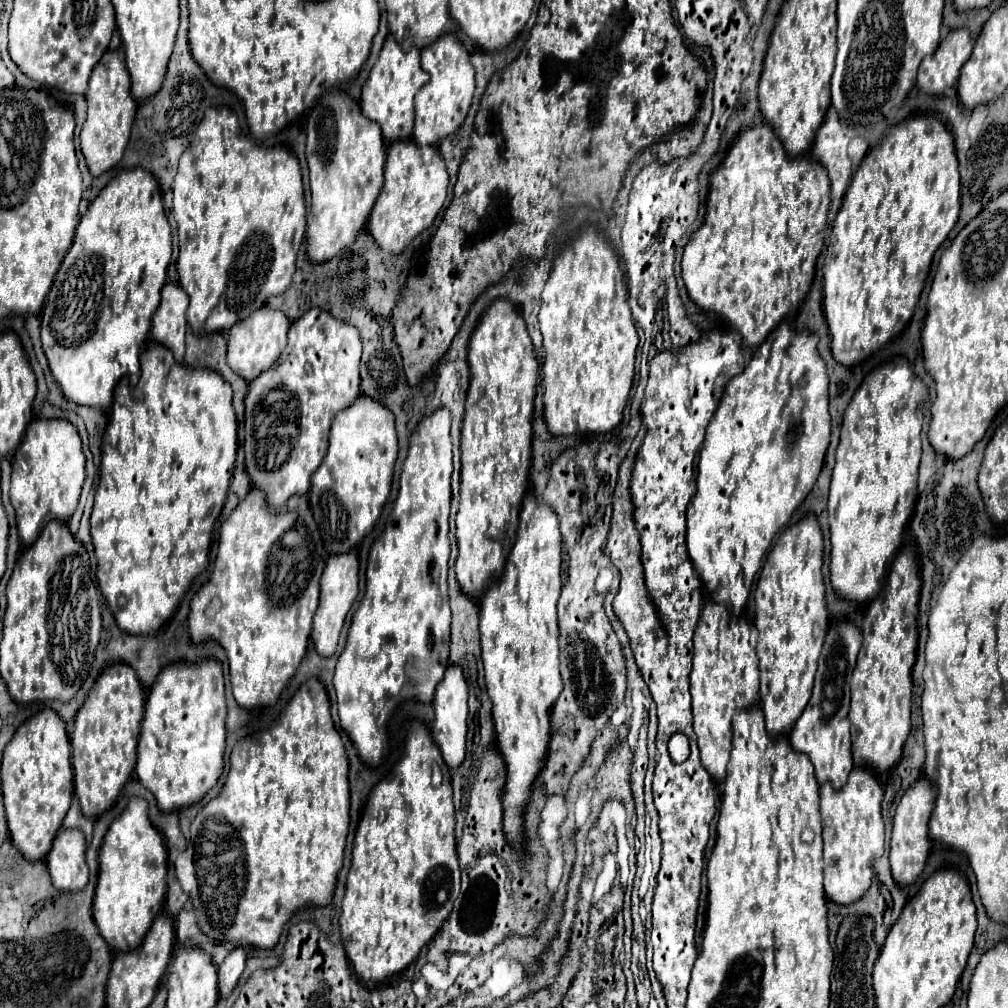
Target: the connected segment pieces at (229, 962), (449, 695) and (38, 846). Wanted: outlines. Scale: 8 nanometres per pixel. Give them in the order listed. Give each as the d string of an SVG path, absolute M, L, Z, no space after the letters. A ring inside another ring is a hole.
M234 947L224 963L220 965L218 971L218 989L220 989L220 997L228 997L232 993L232 989L236 987L242 971L244 971L244 963L246 963L246 953L242 947Z
M450 663L444 679L438 683L434 693L434 727L432 737L436 745L442 751L442 757L450 769L458 767L466 755L466 719L468 719L468 687L462 673L462 667L458 663Z
M44 709L24 721L2 757L2 793L6 807L6 821L14 845L30 861L42 859L52 847L52 837L62 825L72 801L72 765L70 765L70 739L62 717Z

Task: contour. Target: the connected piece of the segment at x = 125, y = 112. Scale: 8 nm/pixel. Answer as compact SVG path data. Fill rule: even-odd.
M108 49L98 65L92 69L90 87L86 93L88 115L80 133L82 153L90 167L90 173L96 177L108 169L112 169L124 155L126 143L130 139L130 129L134 123L134 115L138 109L138 101L130 95L130 75L124 63L122 49Z

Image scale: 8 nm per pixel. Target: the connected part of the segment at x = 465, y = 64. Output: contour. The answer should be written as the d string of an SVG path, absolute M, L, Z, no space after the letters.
M442 33L434 43L422 49L422 69L430 75L428 83L416 93L416 119L412 139L418 145L438 145L446 135L452 135L464 121L472 103L476 79L470 57L454 33Z

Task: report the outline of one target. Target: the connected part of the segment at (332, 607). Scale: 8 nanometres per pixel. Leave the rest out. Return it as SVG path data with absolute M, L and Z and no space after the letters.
M354 551L342 553L342 555L332 555L326 561L322 579L320 579L320 603L318 611L312 623L312 641L316 645L316 651L322 657L330 657L336 651L338 645L338 635L342 631L344 619L358 595L358 557Z

